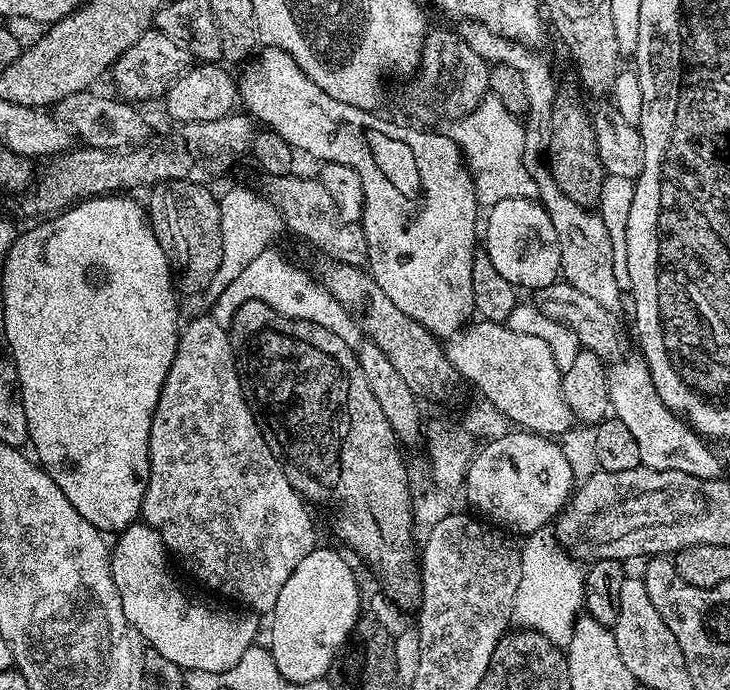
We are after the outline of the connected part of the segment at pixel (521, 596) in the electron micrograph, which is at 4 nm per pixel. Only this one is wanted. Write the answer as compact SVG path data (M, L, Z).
M550 530L531 533L520 548L522 582L518 582L518 594L514 598L512 620L521 629L537 632L557 646L567 645L572 639L572 628L582 612L584 602L584 574L579 559L568 557L569 549Z

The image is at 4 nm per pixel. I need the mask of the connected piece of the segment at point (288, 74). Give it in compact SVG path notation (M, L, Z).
M269 46L265 47L263 51L265 52L260 57L257 55L255 58L249 59L243 65L243 68L245 67L244 73L238 76L238 100L242 108L244 104L243 111L251 116L253 121L260 123L261 120L264 123L261 125L267 126L271 131L276 132L297 153L305 152L306 155L313 156L316 160L329 160L332 166L352 168L356 171L360 179L360 191L362 193L362 213L364 212L362 227L368 243L367 271L374 278L374 282L378 282L378 286L382 286L382 294L386 294L386 298L390 298L390 302L394 302L394 306L398 306L398 310L402 310L402 314L406 314L412 320L416 320L423 328L428 329L433 336L445 338L444 336L449 335L448 337L451 337L453 334L459 333L473 319L471 316L474 316L472 263L478 251L478 245L476 245L476 236L478 240L478 224L476 228L478 203L472 174L469 172L467 164L464 163L464 153L460 151L455 140L452 139L451 135L444 133L443 136L442 133L436 132L440 130L425 130L420 126L407 128L404 124L395 124L392 120L383 120L382 117L375 116L374 113L368 112L372 110L369 110L367 107L359 104L347 104L338 98L330 98L330 94L326 94L325 90L320 89L299 68L290 53L284 49Z

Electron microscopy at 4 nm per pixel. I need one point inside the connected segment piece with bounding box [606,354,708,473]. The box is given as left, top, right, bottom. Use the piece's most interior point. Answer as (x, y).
(665, 441)

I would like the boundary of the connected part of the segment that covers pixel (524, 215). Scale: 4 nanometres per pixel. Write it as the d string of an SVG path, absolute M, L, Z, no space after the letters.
M532 198L499 200L489 207L488 225L483 225L482 236L488 239L486 251L490 262L494 262L498 274L506 278L517 289L550 287L561 275L560 247L549 209L543 203L535 204Z

